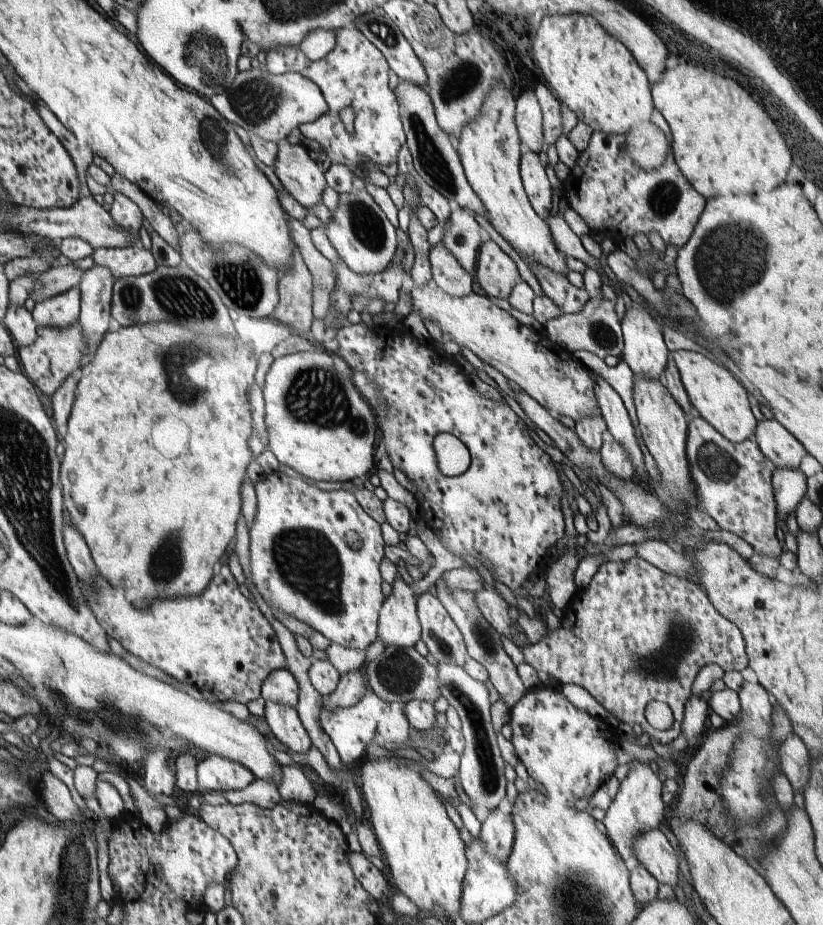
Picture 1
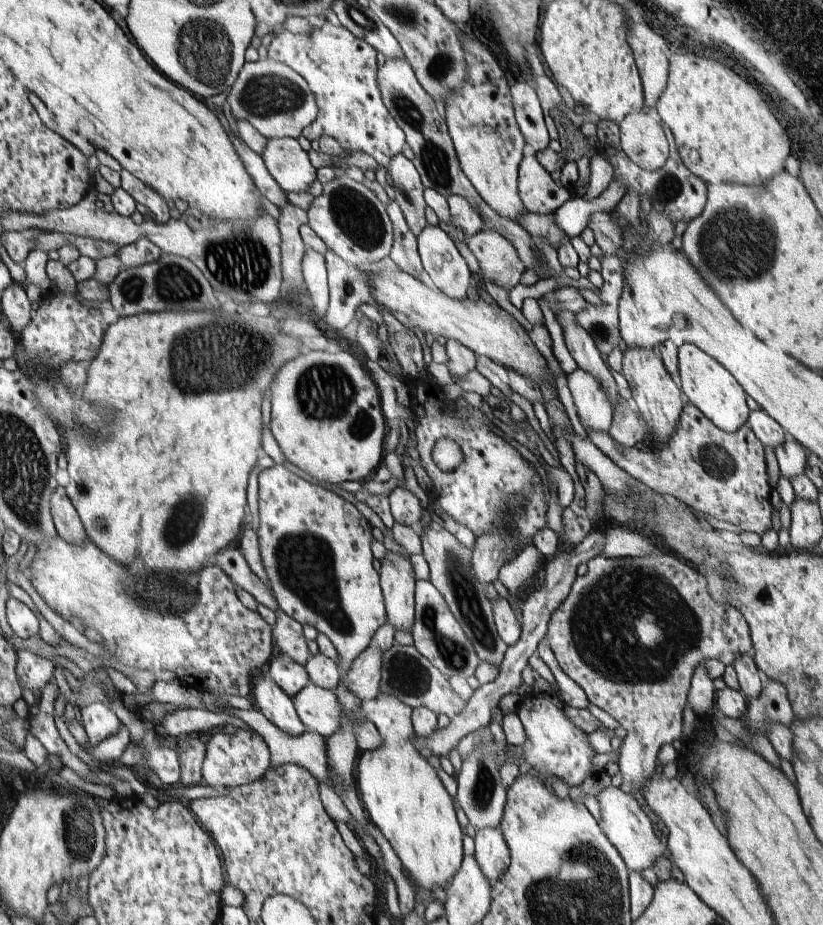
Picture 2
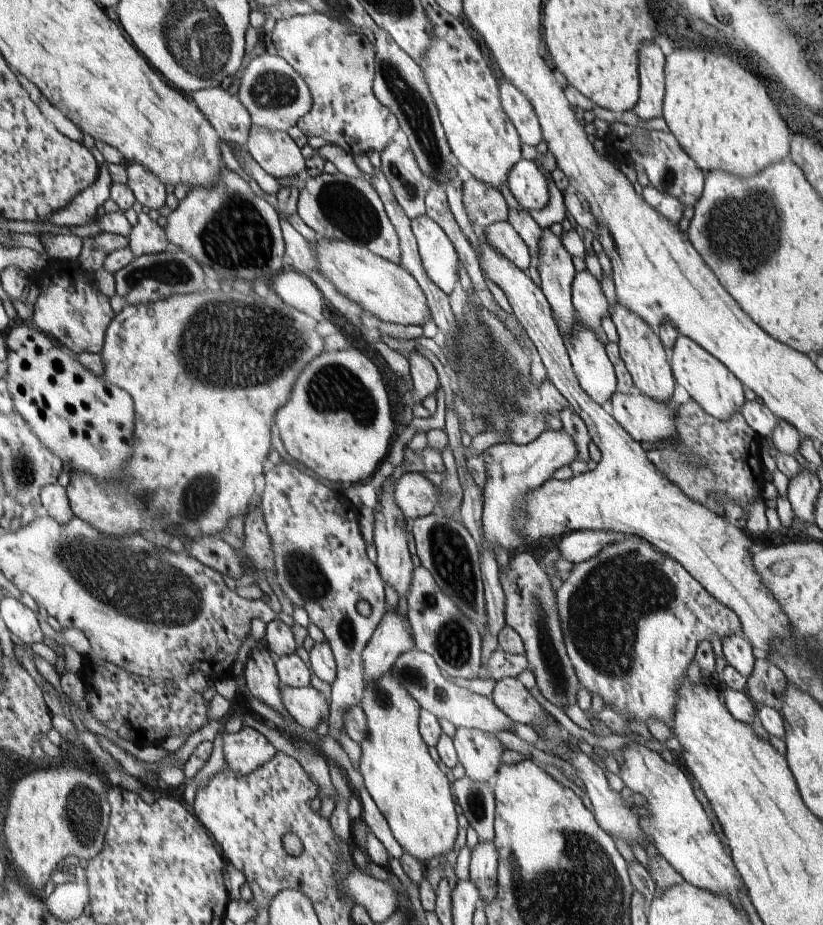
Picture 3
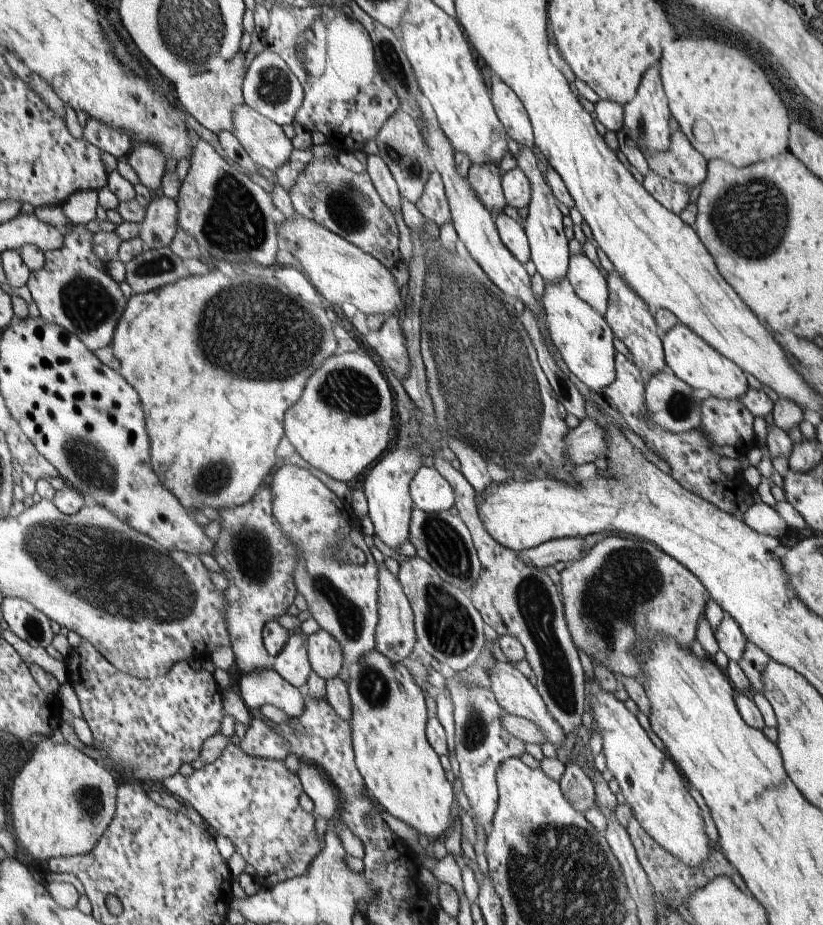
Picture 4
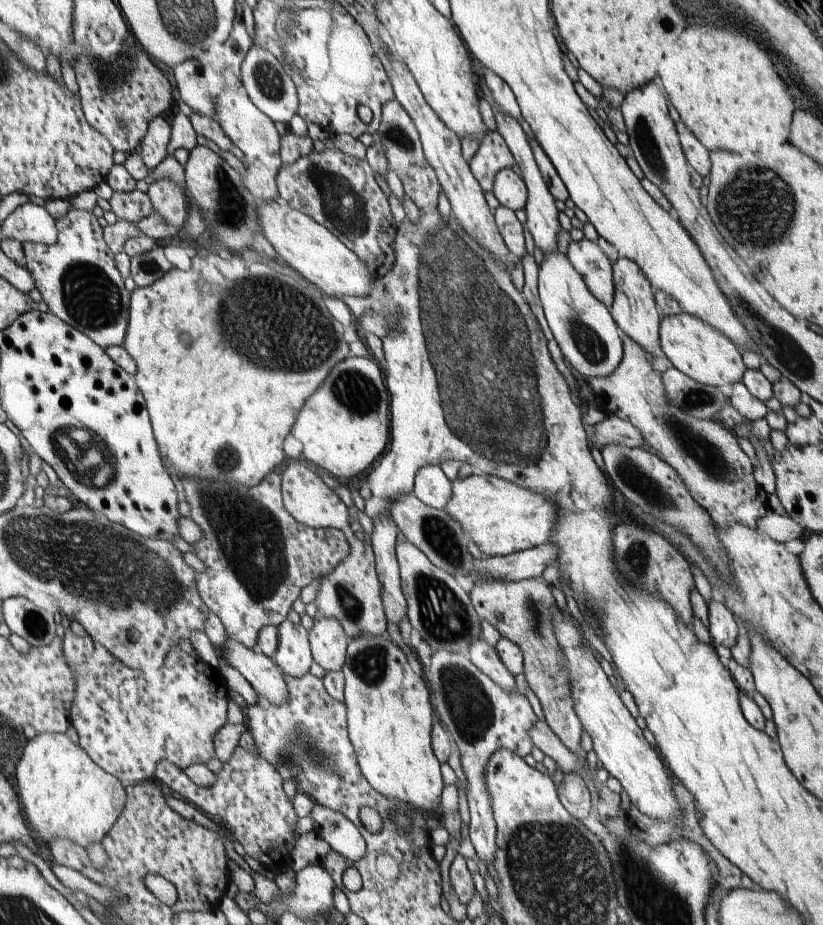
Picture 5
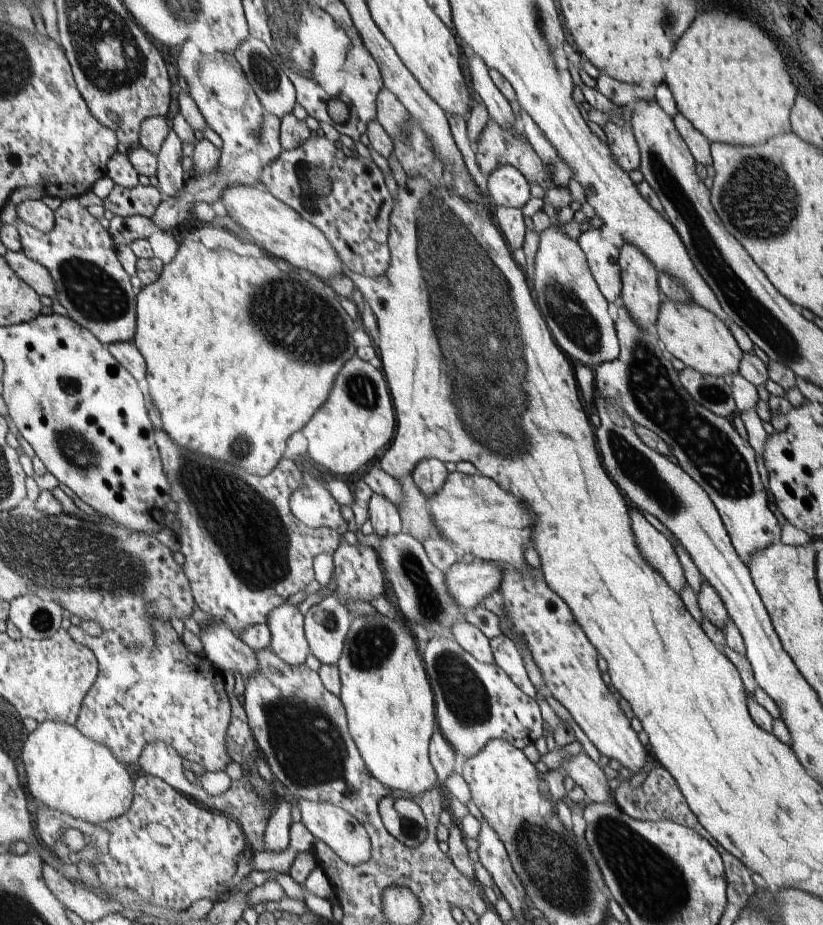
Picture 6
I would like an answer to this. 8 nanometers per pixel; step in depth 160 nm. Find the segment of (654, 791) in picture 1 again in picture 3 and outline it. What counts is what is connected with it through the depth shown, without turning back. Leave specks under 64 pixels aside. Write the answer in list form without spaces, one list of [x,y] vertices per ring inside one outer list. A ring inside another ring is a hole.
[[[624,538],[620,542],[613,542],[605,549],[602,549],[596,556],[579,562],[574,565],[573,569],[568,573],[568,577],[563,578],[563,584],[555,592],[557,596],[557,607],[563,632],[565,647],[568,656],[572,661],[579,684],[584,684],[591,692],[591,696],[599,694],[603,698],[603,702],[615,704],[622,711],[624,719],[635,716],[638,720],[647,725],[649,718],[656,717],[668,727],[677,705],[677,688],[686,678],[688,665],[695,658],[697,644],[699,642],[709,640],[712,634],[716,634],[721,640],[729,637],[731,634],[738,633],[744,637],[741,630],[741,622],[738,616],[726,608],[721,602],[718,602],[708,591],[679,563],[672,557],[665,555],[661,551],[655,549],[652,545],[640,540],[639,538]]]

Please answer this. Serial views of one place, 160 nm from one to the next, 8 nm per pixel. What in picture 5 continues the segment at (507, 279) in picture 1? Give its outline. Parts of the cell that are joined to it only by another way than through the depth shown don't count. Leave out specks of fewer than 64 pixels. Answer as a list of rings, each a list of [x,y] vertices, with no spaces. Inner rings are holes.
[[[499,205],[494,212],[494,218],[508,250],[518,258],[522,258],[527,253],[524,245],[523,224],[518,221],[514,211]]]

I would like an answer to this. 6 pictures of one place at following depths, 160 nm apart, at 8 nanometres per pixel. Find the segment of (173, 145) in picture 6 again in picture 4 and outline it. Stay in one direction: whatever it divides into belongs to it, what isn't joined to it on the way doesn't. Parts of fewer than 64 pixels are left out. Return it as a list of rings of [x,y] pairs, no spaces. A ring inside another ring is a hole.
[[[158,196],[146,210],[139,234],[145,250],[168,247],[179,227],[177,199]]]

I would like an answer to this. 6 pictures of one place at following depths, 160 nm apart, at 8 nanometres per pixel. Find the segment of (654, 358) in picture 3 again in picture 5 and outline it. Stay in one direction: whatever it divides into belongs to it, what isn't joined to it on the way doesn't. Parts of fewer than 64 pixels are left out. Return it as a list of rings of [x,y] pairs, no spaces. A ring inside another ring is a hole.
[[[620,257],[613,264],[613,281],[615,286],[614,302],[609,309],[615,323],[628,337],[637,342],[653,357],[664,357],[659,339],[659,328],[662,316],[655,299],[653,286],[638,266],[637,262]]]

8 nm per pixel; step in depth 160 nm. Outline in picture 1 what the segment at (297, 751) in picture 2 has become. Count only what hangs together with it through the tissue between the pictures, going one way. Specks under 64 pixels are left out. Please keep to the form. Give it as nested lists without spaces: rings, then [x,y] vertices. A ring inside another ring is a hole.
[[[258,778],[242,790],[226,791],[225,796],[227,802],[233,805],[249,802],[266,809],[274,808],[281,801],[277,782]]]

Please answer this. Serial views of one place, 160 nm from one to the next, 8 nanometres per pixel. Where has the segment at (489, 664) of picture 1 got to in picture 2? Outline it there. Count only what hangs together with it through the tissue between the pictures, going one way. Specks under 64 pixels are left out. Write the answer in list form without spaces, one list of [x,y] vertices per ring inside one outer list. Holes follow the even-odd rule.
[[[428,524],[421,535],[422,556],[429,566],[429,581],[442,594],[450,612],[458,620],[470,642],[474,645],[479,660],[500,666],[507,644],[500,638],[495,627],[492,602],[484,586],[471,567],[473,550],[462,545],[454,534],[442,525]]]

